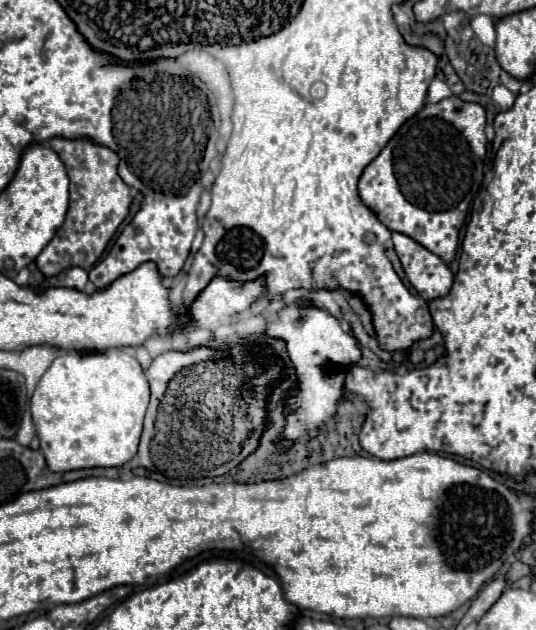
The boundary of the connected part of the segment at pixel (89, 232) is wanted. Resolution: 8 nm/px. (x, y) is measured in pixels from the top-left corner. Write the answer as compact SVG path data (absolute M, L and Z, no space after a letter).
M51 138L49 148L57 152L63 160L67 174L69 174L69 210L63 226L57 230L55 238L41 250L37 256L37 268L43 272L45 278L53 278L59 272L75 266L89 270L103 250L107 248L109 240L113 238L117 226L129 214L129 186L121 182L117 174L119 158L113 150L105 146L97 146L89 140L65 140L65 138Z

